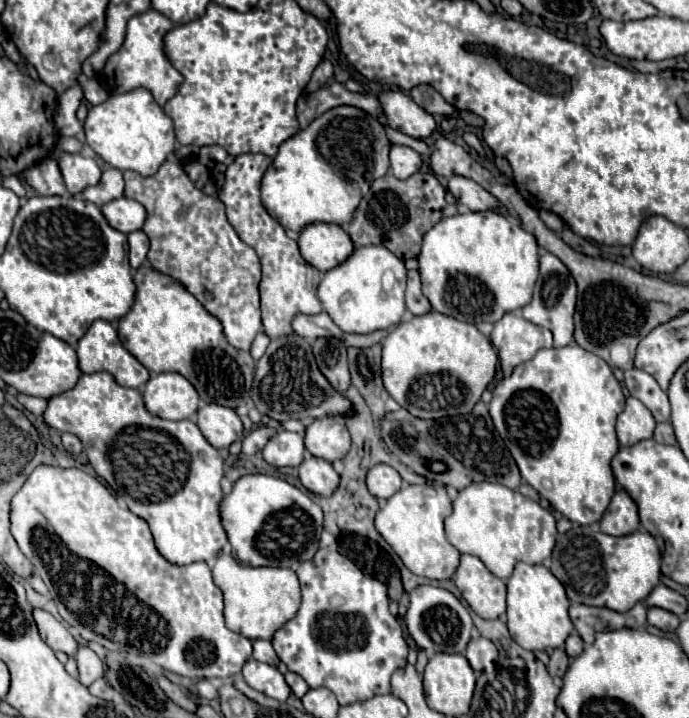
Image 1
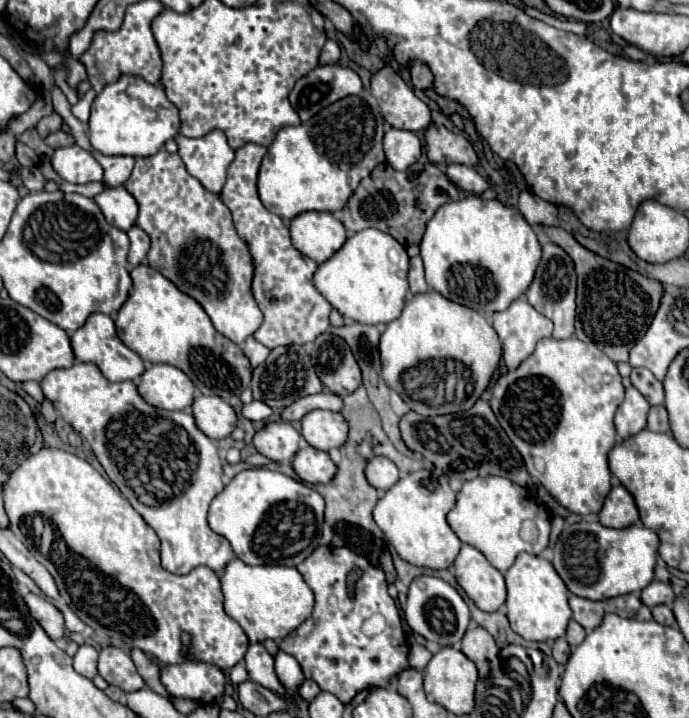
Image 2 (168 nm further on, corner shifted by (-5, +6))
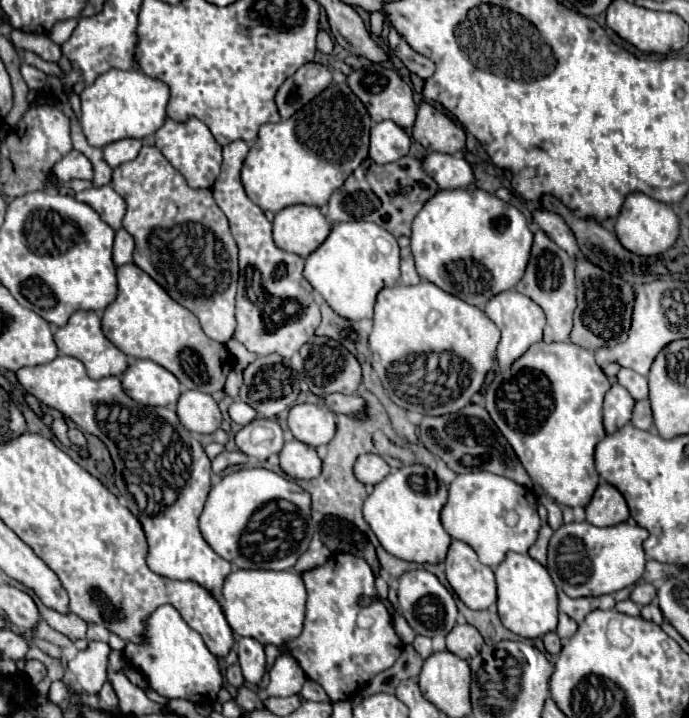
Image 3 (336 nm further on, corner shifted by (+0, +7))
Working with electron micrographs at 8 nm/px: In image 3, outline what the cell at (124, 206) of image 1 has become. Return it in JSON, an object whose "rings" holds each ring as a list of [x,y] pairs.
{"rings":[[[110,184],[100,186],[100,188],[82,190],[76,194],[76,200],[92,206],[100,214],[100,218],[106,224],[110,224],[114,230],[122,228],[122,218],[126,214],[126,202]]]}

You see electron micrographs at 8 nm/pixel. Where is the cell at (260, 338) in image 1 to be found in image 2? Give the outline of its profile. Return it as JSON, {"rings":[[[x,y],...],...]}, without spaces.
{"rings":[[[247,337],[245,343],[241,345],[241,349],[247,355],[247,359],[251,363],[251,369],[255,369],[257,365],[261,365],[267,359],[267,355],[269,355],[269,349],[263,347],[259,341],[255,341],[253,337]]]}

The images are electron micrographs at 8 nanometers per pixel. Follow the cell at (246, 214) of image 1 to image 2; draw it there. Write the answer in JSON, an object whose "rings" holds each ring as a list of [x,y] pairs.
{"rings":[[[243,145],[235,151],[235,161],[227,169],[227,183],[221,191],[221,201],[229,207],[235,229],[247,243],[247,249],[253,257],[251,293],[263,311],[263,323],[253,337],[267,349],[275,349],[279,345],[289,347],[315,341],[329,329],[331,305],[313,285],[317,263],[293,247],[289,229],[281,217],[267,211],[257,195],[257,171],[265,153],[267,147],[263,145]]]}

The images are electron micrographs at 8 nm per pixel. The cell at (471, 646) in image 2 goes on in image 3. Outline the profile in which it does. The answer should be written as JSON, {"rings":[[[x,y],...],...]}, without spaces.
{"rings":[[[464,624],[464,626],[456,626],[446,636],[446,646],[448,646],[448,650],[452,654],[456,654],[456,656],[460,656],[464,660],[470,660],[484,646],[484,638],[482,638],[482,634],[474,626]]]}

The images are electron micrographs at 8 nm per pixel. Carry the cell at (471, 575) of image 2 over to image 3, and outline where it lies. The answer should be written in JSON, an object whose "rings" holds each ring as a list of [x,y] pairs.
{"rings":[[[460,540],[450,544],[446,578],[458,598],[472,610],[486,610],[496,602],[494,572],[478,560],[478,554]]]}

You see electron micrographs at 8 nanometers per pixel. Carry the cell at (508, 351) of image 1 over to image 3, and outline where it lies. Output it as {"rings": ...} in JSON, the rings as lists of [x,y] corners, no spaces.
{"rings":[[[506,290],[506,294],[498,294],[498,298],[492,298],[486,304],[486,316],[500,328],[502,338],[498,344],[498,366],[500,370],[508,370],[534,342],[542,340],[542,330],[546,324],[544,312],[538,304],[534,304],[524,294],[518,294],[516,290]]]}

